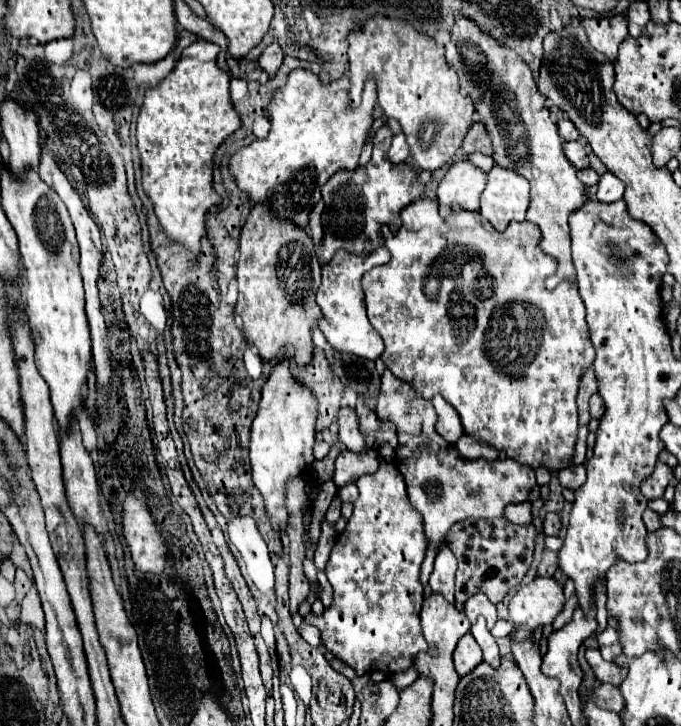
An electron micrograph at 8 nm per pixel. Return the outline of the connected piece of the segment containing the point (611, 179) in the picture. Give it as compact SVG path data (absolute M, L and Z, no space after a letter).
M606 171L606 173L600 177L600 181L598 181L596 199L598 199L598 201L604 201L604 203L612 203L612 201L622 199L622 195L624 195L624 185L622 185L622 181L620 181L616 175L612 175L612 173Z

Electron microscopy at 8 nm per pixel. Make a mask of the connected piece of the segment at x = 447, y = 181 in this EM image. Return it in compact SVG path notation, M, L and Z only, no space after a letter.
M466 159L454 163L438 185L438 201L442 217L450 213L452 203L460 203L468 211L478 211L484 187L486 187L484 171L480 171Z

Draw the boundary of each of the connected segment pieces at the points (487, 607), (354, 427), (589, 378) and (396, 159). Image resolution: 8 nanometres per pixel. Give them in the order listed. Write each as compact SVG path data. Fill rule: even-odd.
M476 593L476 595L472 595L468 601L466 601L466 605L464 605L464 611L466 611L466 615L468 615L468 619L474 623L480 615L482 617L486 617L486 621L488 621L488 627L492 629L494 627L494 623L496 623L496 607L488 601L488 597L484 597L482 593Z
M350 407L340 409L340 415L338 415L338 439L350 451L364 451L366 449L364 437L362 437L362 433L358 429L358 415Z
M588 369L580 381L578 391L578 409L580 409L580 425L588 425L590 413L588 413L588 399L598 391L598 379L594 375L594 369Z
M400 133L400 135L394 137L392 147L390 147L390 151L388 151L388 157L390 157L392 163L402 163L402 161L406 161L406 159L410 157L410 147L406 145L404 133Z

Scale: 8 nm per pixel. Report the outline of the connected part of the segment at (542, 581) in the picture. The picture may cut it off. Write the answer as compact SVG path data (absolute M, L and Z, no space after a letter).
M536 577L514 595L510 601L510 619L514 625L520 625L516 637L524 637L538 625L550 625L564 607L566 599L562 591L562 585L554 577Z

